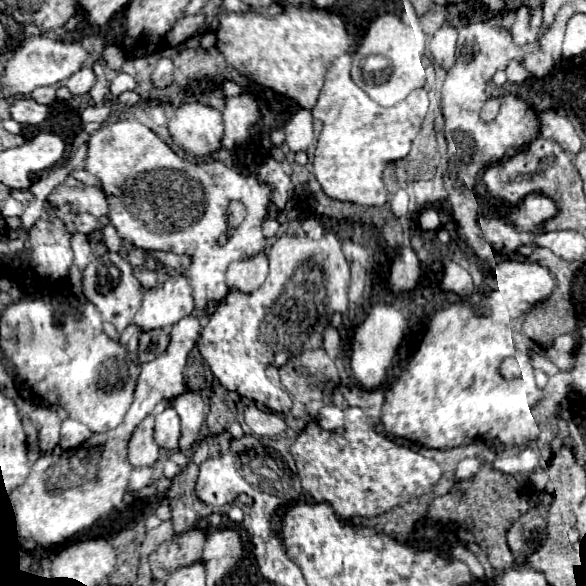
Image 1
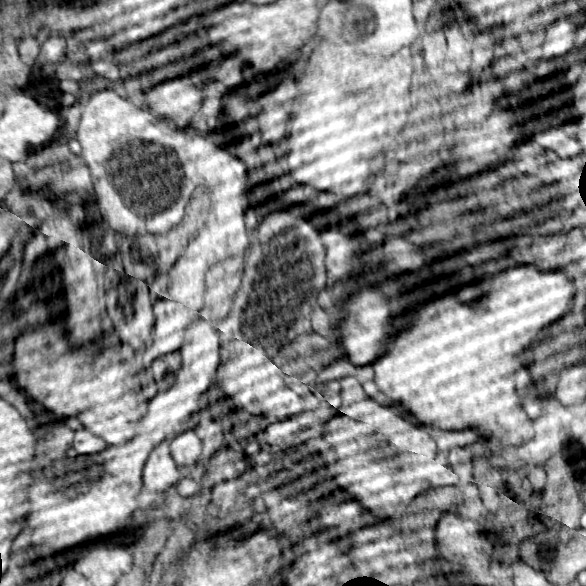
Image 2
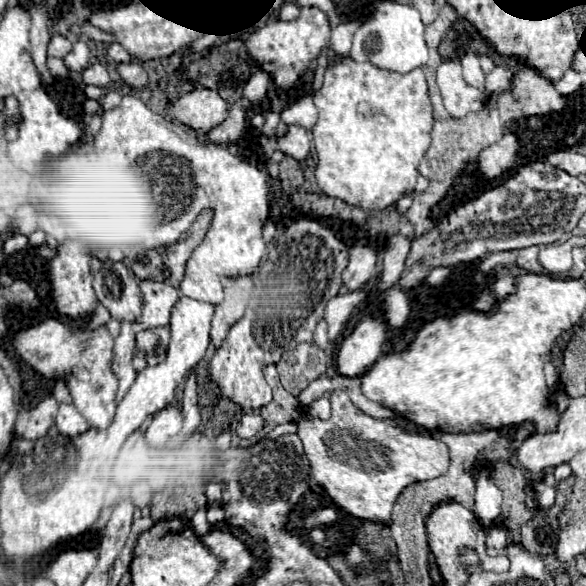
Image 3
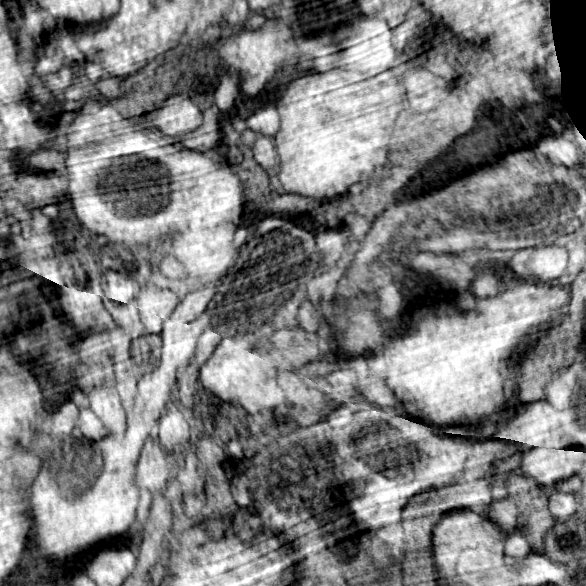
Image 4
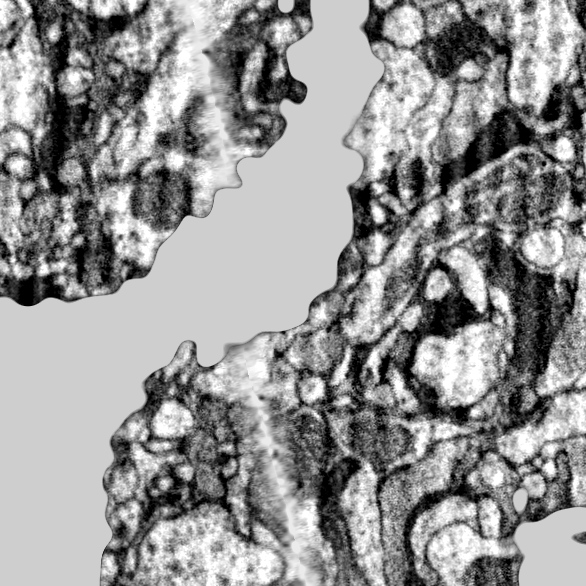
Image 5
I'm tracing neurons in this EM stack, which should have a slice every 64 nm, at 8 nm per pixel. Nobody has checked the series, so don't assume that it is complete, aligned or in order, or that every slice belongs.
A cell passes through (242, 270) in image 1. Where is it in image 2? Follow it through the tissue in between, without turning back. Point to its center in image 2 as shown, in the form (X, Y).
(220, 285)

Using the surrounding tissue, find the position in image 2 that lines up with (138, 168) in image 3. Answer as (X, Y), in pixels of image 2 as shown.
(123, 155)

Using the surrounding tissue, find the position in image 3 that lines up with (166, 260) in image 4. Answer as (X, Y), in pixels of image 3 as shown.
(197, 263)

